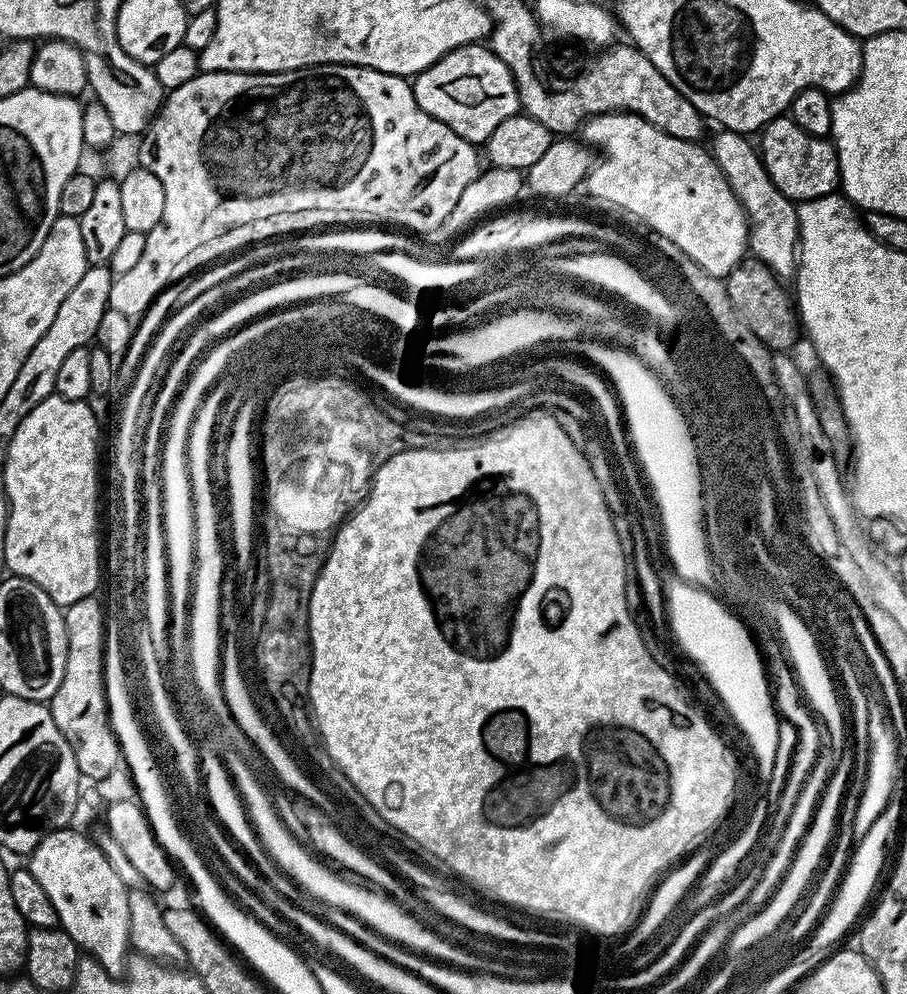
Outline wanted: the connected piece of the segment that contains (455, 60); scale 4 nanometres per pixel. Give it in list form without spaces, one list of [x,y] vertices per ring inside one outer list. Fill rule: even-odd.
[[[483,43],[464,44],[450,50],[450,54],[438,58],[434,66],[418,73],[411,85],[418,106],[422,106],[426,114],[438,118],[438,122],[450,126],[454,134],[477,146],[488,141],[490,134],[494,134],[494,129],[506,122],[506,118],[521,111],[514,74],[510,74],[506,62]]]

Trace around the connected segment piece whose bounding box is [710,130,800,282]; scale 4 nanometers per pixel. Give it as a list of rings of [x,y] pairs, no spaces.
[[[717,131],[717,136],[710,143],[712,160],[722,170],[726,182],[730,182],[730,190],[738,198],[748,219],[748,246],[751,255],[761,260],[766,267],[788,282],[795,277],[798,263],[798,245],[800,227],[798,226],[797,205],[770,178],[766,166],[762,162],[757,145],[752,144],[743,132]]]

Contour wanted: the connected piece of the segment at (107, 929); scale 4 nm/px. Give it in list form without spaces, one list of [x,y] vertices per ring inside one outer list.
[[[75,827],[47,832],[27,857],[26,866],[38,878],[42,890],[58,910],[59,927],[74,938],[81,953],[97,960],[110,974],[125,971],[130,956],[130,889],[114,874],[114,866],[106,862],[106,854],[91,835],[75,832]]]

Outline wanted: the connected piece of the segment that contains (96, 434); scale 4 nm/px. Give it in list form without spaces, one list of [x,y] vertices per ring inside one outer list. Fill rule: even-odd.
[[[55,394],[38,402],[38,406],[34,406],[34,410],[30,410],[30,414],[22,418],[22,426],[14,430],[14,438],[6,454],[6,466],[2,470],[2,478],[6,482],[6,494],[8,495],[6,538],[2,542],[4,564],[11,575],[26,578],[34,582],[34,586],[42,586],[42,590],[46,590],[46,594],[50,594],[50,598],[55,604],[59,604],[61,609],[69,608],[74,602],[87,596],[96,596],[98,592],[96,587],[99,584],[101,587],[102,584],[102,547],[100,539],[95,535],[95,530],[98,528],[95,525],[95,489],[101,483],[96,476],[96,455],[100,452],[100,428],[96,425],[96,416],[92,413],[90,405],[88,400],[67,400]]]

